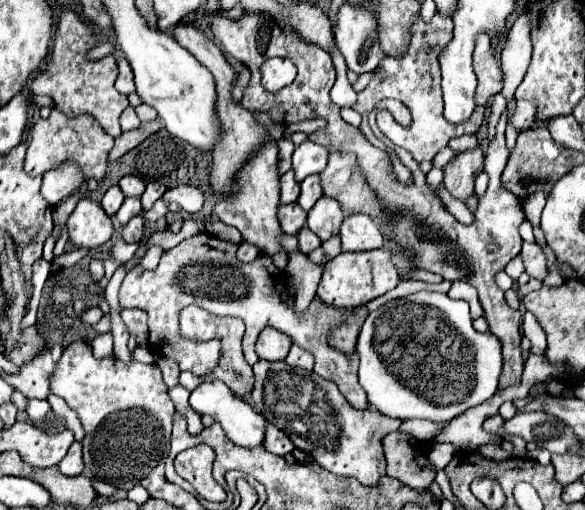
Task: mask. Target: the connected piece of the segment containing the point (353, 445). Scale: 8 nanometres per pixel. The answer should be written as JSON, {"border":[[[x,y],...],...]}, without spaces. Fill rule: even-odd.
{"border":[[[260,359],[254,365],[254,377],[256,383],[250,399],[252,405],[266,417],[266,421],[286,431],[294,445],[310,453],[314,461],[324,469],[330,469],[336,475],[356,477],[366,487],[378,487],[380,477],[386,475],[382,439],[390,431],[400,427],[400,419],[390,419],[372,409],[354,409],[332,381],[318,377],[314,371],[306,373],[306,379],[302,379],[302,375],[298,375],[298,371],[292,371],[284,361]],[[300,385],[320,387],[322,403],[300,403],[306,397],[306,393],[310,393],[306,391],[306,387]]]}

